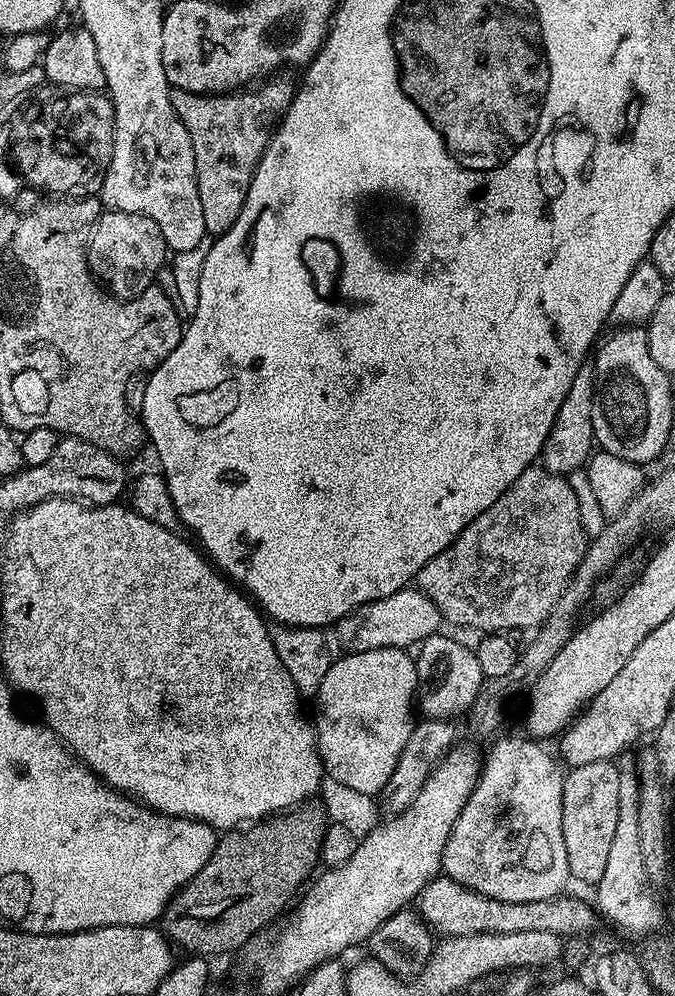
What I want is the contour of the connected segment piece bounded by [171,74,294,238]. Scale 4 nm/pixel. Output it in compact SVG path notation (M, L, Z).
M284 74L235 94L205 94L173 89L171 105L190 133L191 145L194 146L198 198L202 198L202 218L209 237L215 238L230 230L238 214L242 214L252 175L256 173L258 162L272 139L280 117L290 106L293 95L294 84Z

